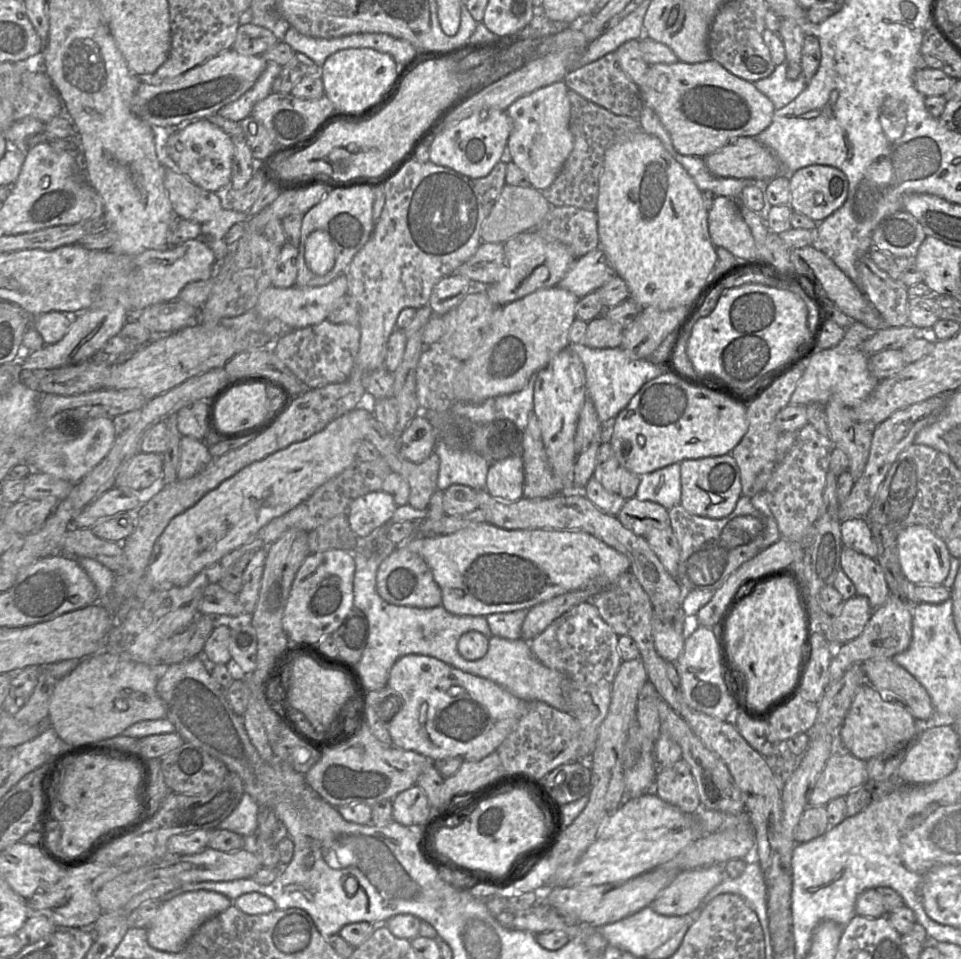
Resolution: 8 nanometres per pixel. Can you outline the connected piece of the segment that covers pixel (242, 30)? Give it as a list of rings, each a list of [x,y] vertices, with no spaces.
[[[247,23],[240,25],[232,49],[243,55],[263,55],[279,42],[268,29]]]

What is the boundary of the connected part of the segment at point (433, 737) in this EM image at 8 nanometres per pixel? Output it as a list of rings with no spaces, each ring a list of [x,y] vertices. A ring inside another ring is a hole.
[[[408,654],[400,657],[390,670],[387,687],[400,698],[400,710],[387,724],[392,744],[400,749],[417,752],[432,761],[460,758],[478,761],[492,752],[527,713],[527,703],[495,682],[463,672],[434,657]]]

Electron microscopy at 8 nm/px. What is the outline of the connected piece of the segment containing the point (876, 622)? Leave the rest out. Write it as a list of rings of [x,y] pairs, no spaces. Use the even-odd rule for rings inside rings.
[[[890,593],[883,605],[875,608],[864,631],[855,639],[838,646],[829,667],[830,683],[838,681],[855,663],[871,658],[893,658],[905,651],[912,639],[912,613],[908,602]]]

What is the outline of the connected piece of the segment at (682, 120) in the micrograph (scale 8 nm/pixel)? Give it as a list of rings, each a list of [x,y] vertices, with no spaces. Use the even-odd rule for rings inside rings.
[[[717,61],[653,64],[639,86],[644,106],[651,108],[669,134],[675,150],[705,158],[740,137],[755,137],[772,122],[775,108],[753,83],[726,70]]]

